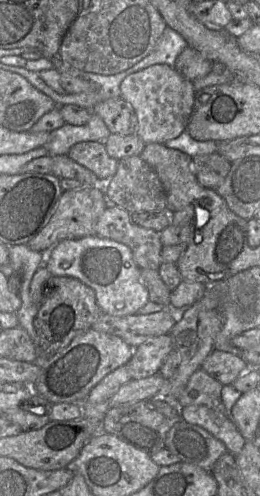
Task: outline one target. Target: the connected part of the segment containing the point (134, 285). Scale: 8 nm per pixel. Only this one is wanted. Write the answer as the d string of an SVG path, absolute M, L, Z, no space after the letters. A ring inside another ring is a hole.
M92 235L62 240L43 253L45 266L52 276L73 277L92 288L96 302L105 314L137 314L149 301L148 291L141 280L140 268L134 261L131 249L122 243Z

